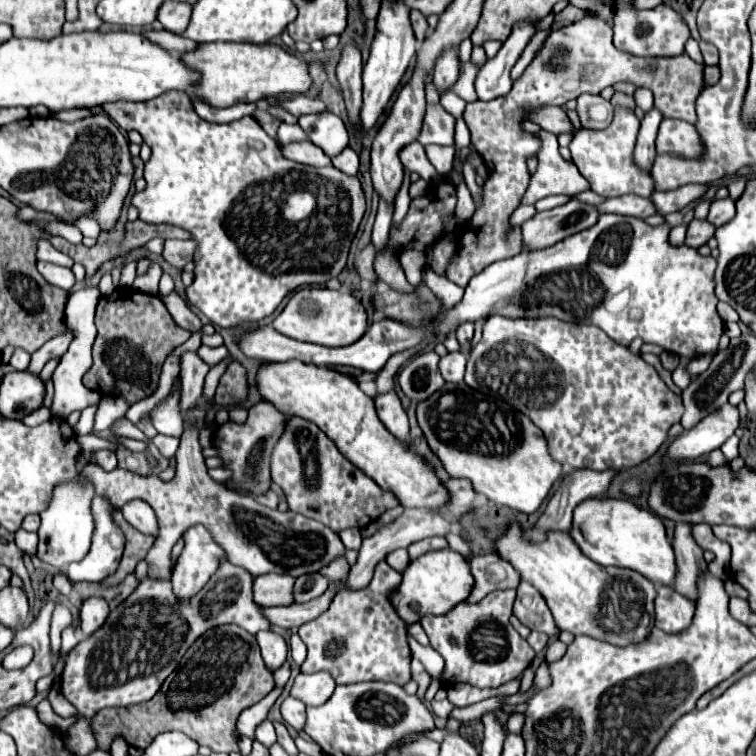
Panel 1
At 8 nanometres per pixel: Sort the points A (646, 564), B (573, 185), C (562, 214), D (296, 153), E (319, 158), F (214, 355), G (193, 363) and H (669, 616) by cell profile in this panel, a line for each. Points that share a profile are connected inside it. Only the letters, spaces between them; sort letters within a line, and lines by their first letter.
A
B
C
D E
F
G
H

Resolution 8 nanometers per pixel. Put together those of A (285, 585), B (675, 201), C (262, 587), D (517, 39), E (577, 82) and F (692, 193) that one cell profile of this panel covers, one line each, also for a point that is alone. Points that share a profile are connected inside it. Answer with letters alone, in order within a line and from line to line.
A C
B F
D
E

